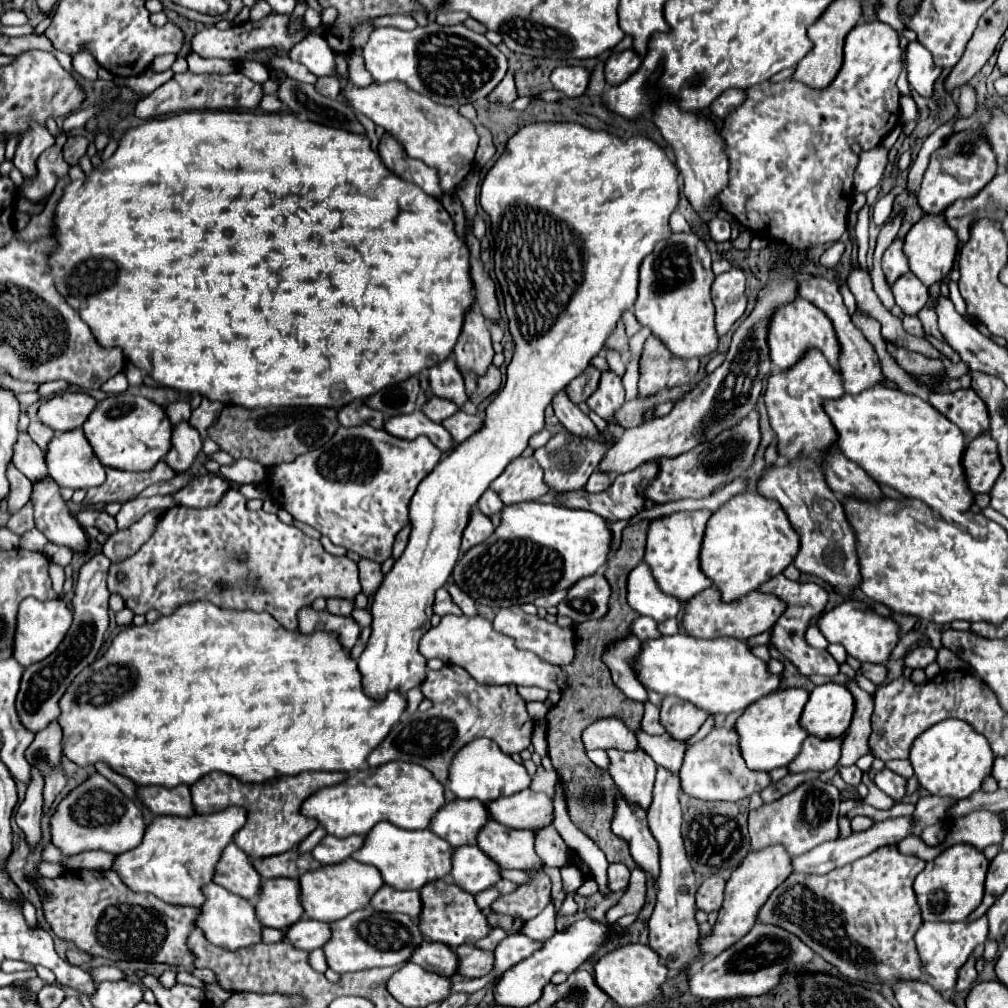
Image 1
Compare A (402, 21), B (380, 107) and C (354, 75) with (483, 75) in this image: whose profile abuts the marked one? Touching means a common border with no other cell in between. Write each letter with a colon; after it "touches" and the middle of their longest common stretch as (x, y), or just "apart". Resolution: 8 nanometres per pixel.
A: touches (395, 26)
B: touches (417, 92)
C: touches (366, 68)

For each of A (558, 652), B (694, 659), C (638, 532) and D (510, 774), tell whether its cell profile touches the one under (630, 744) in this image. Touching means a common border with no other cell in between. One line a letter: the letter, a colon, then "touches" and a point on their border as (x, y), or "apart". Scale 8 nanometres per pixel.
A: apart
B: apart
C: touches (604, 718)
D: apart

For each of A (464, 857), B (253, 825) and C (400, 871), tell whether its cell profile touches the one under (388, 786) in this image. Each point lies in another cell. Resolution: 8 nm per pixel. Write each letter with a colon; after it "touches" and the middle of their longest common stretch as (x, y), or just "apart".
A: apart
B: touches (312, 794)
C: touches (395, 826)

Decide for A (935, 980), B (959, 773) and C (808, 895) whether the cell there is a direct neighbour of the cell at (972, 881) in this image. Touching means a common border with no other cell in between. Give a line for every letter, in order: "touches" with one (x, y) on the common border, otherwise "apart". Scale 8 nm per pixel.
A: touches (945, 921)
B: apart
C: touches (915, 893)

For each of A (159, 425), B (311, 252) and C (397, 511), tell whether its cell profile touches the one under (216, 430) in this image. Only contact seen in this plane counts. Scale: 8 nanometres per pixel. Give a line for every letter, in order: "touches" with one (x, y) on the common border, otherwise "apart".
A: apart
B: touches (281, 406)
C: touches (308, 450)

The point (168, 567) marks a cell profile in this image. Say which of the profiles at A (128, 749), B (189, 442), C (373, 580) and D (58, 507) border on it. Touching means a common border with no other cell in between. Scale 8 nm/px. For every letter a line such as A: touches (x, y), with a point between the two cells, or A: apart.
A: touches (234, 608)
B: apart
C: touches (358, 576)
D: apart

